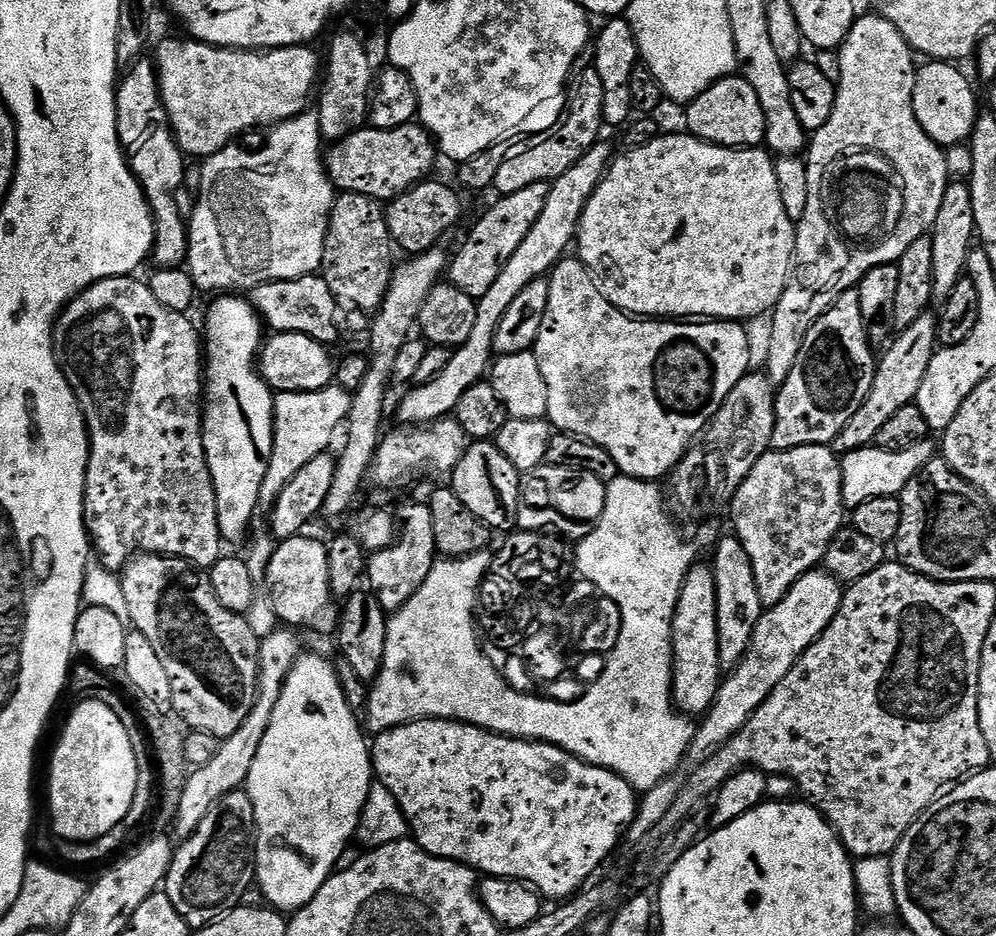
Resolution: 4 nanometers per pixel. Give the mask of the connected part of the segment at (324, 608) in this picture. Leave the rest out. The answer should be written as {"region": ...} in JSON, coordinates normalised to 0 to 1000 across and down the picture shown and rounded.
{"region":[[[302,571],[280,578],[275,596],[271,596],[267,631],[271,635],[271,643],[275,643],[275,656],[279,656],[282,668],[297,673],[314,671],[317,675],[338,674],[339,650],[333,646],[335,638],[331,630],[329,583],[324,576],[312,577],[309,571]]]}

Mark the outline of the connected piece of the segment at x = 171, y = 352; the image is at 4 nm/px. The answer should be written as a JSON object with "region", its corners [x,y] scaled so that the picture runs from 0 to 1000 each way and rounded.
{"region":[[[115,295],[109,299],[100,299],[97,303],[91,303],[88,309],[75,316],[71,323],[66,326],[60,335],[59,342],[56,343],[56,349],[52,357],[52,373],[56,376],[56,385],[64,395],[64,402],[68,406],[68,411],[74,417],[74,421],[80,431],[80,437],[84,443],[84,450],[88,456],[88,501],[86,502],[86,519],[84,520],[84,563],[88,565],[91,584],[98,593],[99,601],[103,603],[110,611],[119,612],[129,604],[130,598],[138,592],[156,592],[159,594],[178,594],[181,598],[189,598],[196,603],[202,609],[212,608],[214,603],[221,599],[223,593],[223,574],[221,563],[219,562],[219,536],[217,535],[217,525],[215,524],[215,515],[211,511],[211,502],[207,494],[207,481],[205,480],[205,447],[203,443],[203,359],[195,347],[189,343],[190,339],[184,333],[176,333],[175,331],[167,331],[167,327],[163,327],[159,323],[159,318],[155,318],[155,314],[149,308],[148,302],[144,298],[137,299],[133,295]]]}

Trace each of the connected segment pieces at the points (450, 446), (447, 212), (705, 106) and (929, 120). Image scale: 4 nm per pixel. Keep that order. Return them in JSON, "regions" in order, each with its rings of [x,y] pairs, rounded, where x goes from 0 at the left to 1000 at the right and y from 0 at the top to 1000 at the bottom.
{"regions":[[[[447,447],[438,449],[435,453],[423,453],[421,455],[402,455],[399,462],[394,462],[385,467],[381,479],[378,480],[378,489],[376,493],[376,513],[378,509],[379,518],[390,519],[386,517],[398,517],[401,513],[409,511],[413,504],[446,504],[453,505],[455,500],[460,498],[460,494],[469,482],[472,467],[457,447]]],[[[427,190],[414,201],[409,201],[403,209],[389,219],[390,245],[395,262],[402,265],[411,275],[423,274],[424,270],[439,264],[442,255],[462,235],[462,214],[458,210],[457,200],[449,201],[435,190]]],[[[736,79],[714,90],[690,112],[689,120],[690,140],[711,154],[720,154],[723,158],[761,158],[767,154],[769,122],[765,122],[765,109],[761,109],[757,92],[746,80]]],[[[932,66],[921,76],[918,92],[918,122],[938,153],[945,156],[964,154],[980,140],[980,98],[976,90],[963,77],[963,72],[952,66]]]]}

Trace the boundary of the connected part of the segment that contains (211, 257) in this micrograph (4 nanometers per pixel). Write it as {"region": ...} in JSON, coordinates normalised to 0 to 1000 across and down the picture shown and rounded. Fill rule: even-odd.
{"region":[[[310,118],[291,126],[276,134],[269,143],[265,158],[258,162],[240,158],[240,153],[234,152],[202,174],[205,176],[201,179],[201,210],[197,214],[193,235],[191,231],[187,239],[187,290],[202,313],[229,314],[241,310],[237,308],[252,310],[260,303],[298,299],[321,291],[329,234],[339,205],[333,200],[323,158],[321,162],[320,119]]]}

